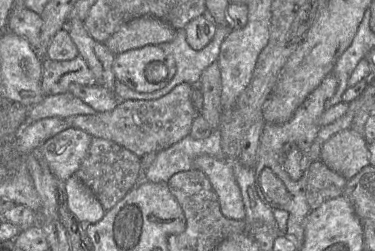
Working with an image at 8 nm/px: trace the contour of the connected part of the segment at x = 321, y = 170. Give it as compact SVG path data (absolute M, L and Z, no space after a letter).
M321 159L311 161L306 182L306 200L311 210L343 195L347 179L330 169Z

